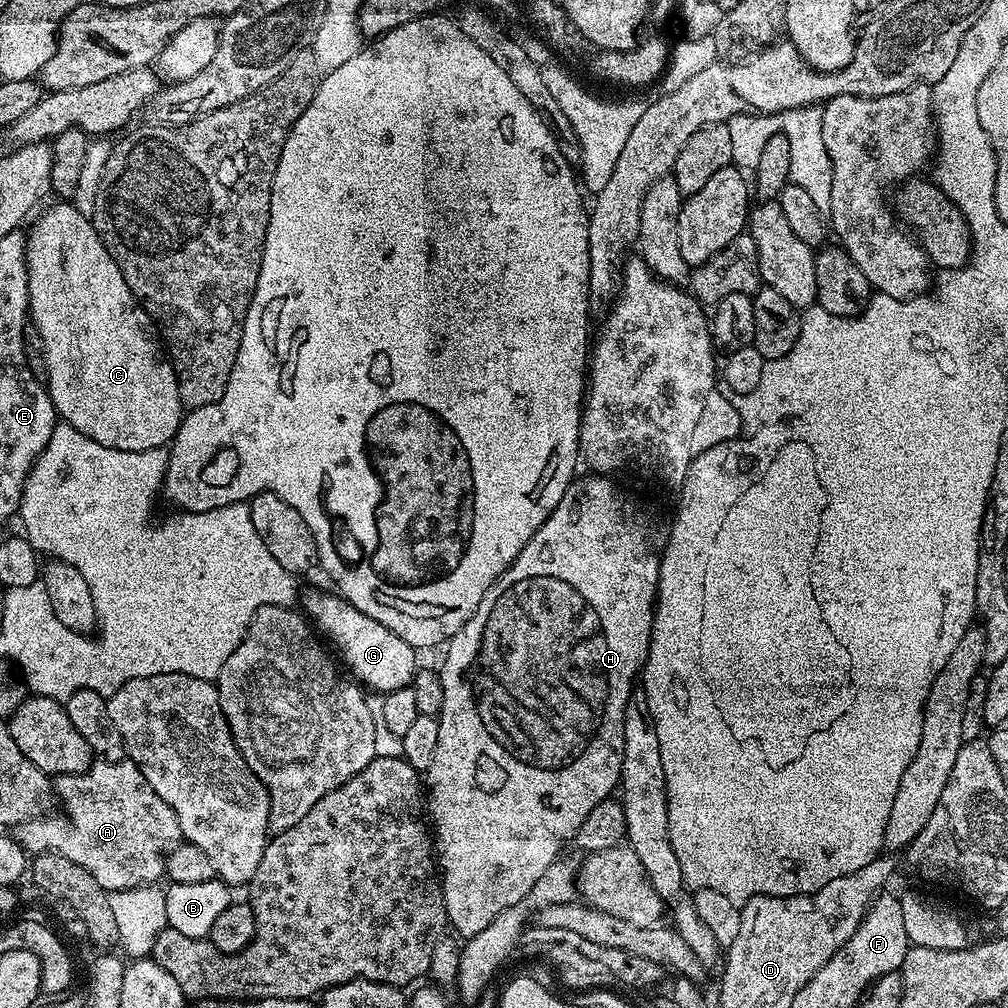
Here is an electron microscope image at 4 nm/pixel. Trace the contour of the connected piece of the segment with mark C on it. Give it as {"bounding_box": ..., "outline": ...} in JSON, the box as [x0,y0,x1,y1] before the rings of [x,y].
{"bounding_box":[26,202,186,452],"outline":[[[56,202],[53,208],[48,208],[36,221],[31,221],[32,229],[27,229],[28,245],[26,246],[26,266],[28,267],[28,315],[31,327],[38,330],[42,338],[44,347],[44,367],[46,369],[46,387],[48,397],[52,399],[53,406],[56,407],[57,417],[63,423],[74,426],[86,438],[94,438],[107,448],[114,450],[126,450],[127,452],[141,452],[142,450],[154,450],[171,445],[172,439],[176,436],[176,431],[180,421],[186,411],[180,403],[180,391],[176,381],[176,371],[172,369],[172,362],[168,359],[162,341],[157,333],[156,325],[148,317],[148,312],[134,298],[130,286],[122,278],[122,270],[118,270],[118,262],[110,258],[110,250],[102,242],[102,238],[97,234],[96,228],[92,225],[91,219],[84,216],[72,205],[72,202]]]}

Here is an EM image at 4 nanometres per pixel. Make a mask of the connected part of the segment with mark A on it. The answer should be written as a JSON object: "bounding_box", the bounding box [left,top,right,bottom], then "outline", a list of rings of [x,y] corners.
{"bounding_box":[14,758,181,894],"outline":[[[125,758],[114,762],[106,762],[97,759],[84,772],[78,774],[66,774],[65,776],[57,776],[54,780],[54,796],[57,801],[64,803],[64,816],[52,816],[53,814],[45,814],[39,818],[23,820],[14,828],[14,839],[25,853],[39,854],[41,852],[56,852],[60,856],[70,858],[70,862],[78,862],[78,866],[82,866],[82,870],[90,873],[98,882],[98,886],[102,886],[109,894],[114,892],[125,892],[127,888],[142,888],[152,886],[157,883],[156,879],[164,876],[164,858],[169,848],[173,847],[181,839],[180,827],[178,826],[178,818],[174,814],[174,810],[170,810],[170,806],[166,806],[166,802],[162,802],[162,798],[158,798],[158,794],[154,794],[154,786],[150,786],[150,782],[146,782],[146,778],[142,774],[142,770],[138,770],[138,766],[131,760]]]}

